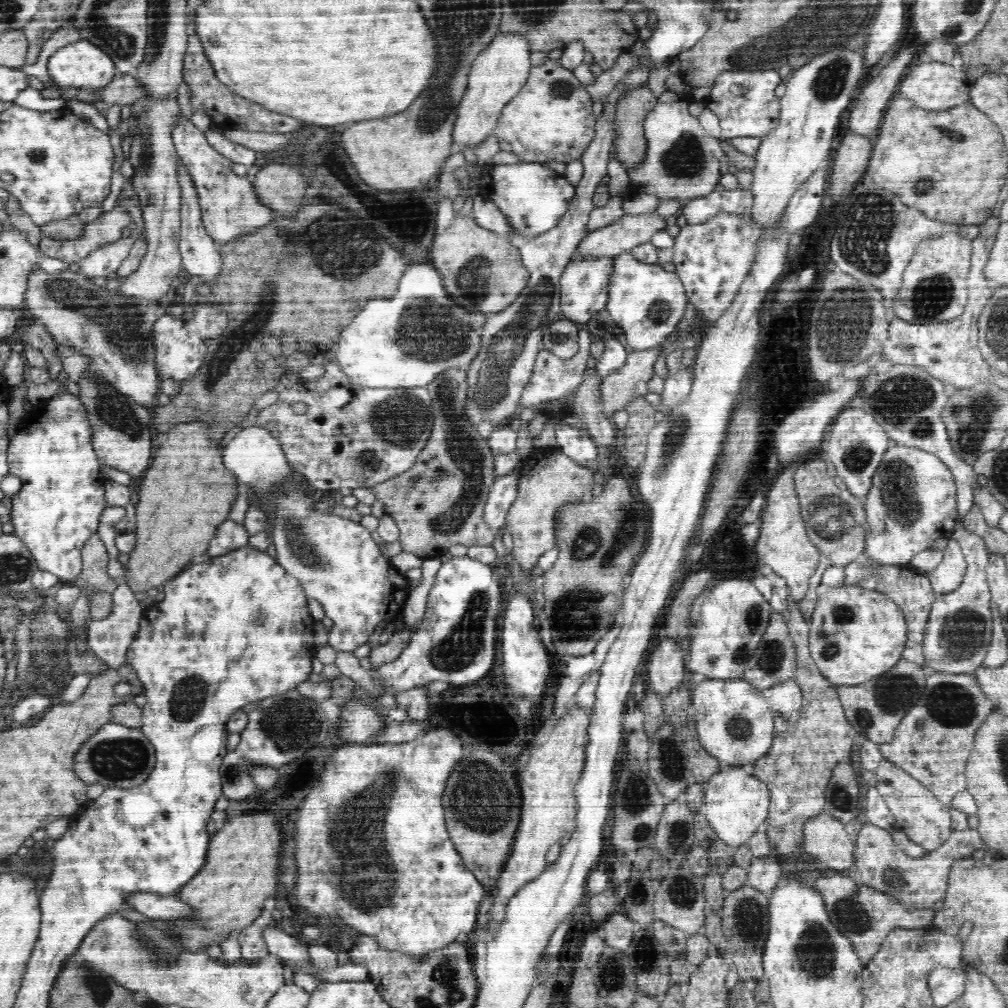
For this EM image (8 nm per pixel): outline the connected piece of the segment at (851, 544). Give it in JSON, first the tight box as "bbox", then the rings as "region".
{"bbox":[795,458,870,568],"region":[[[822,458],[810,459],[810,462],[796,469],[795,491],[808,538],[820,551],[822,559],[828,564],[843,568],[857,561],[865,552],[865,542],[858,542],[858,538],[865,538],[870,527],[864,502],[854,493],[836,488],[834,480],[826,474],[826,464],[822,462]]]}

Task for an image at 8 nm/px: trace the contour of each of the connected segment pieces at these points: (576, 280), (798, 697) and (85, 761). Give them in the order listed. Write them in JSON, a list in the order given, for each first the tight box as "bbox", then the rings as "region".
[{"bbox":[561,254,614,326],"region":[[[575,254],[561,274],[561,318],[586,326],[592,316],[605,310],[608,304],[608,284],[614,274],[613,257],[602,256],[590,260],[577,260]]]},{"bbox":[761,679,803,734],"region":[[[795,679],[785,680],[761,691],[768,706],[776,714],[776,734],[793,727],[799,718],[803,706],[803,694]]]},{"bbox":[75,721,157,789],"region":[[[108,721],[76,752],[75,772],[87,785],[102,784],[104,789],[138,787],[150,777],[157,764],[156,752],[144,733],[137,728],[128,728]]]}]

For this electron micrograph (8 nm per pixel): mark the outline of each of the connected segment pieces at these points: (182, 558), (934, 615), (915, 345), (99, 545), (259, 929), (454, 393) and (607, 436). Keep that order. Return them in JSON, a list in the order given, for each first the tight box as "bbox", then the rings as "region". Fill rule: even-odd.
[{"bbox":[123,416,240,594],"region":[[[206,416],[203,420],[176,424],[168,431],[168,438],[164,438],[166,444],[162,444],[162,450],[155,455],[158,458],[154,458],[152,466],[145,470],[141,485],[138,486],[138,503],[135,506],[136,544],[134,550],[128,554],[128,563],[123,566],[128,588],[133,589],[134,594],[144,594],[148,590],[160,588],[184,571],[192,558],[206,554],[208,542],[210,538],[214,538],[218,524],[228,519],[232,504],[236,504],[236,496],[240,496],[240,488],[237,487],[239,480],[231,470],[224,468],[224,440],[220,438],[218,442],[214,442],[210,438],[213,427],[211,422],[209,416]],[[180,486],[186,486],[182,494]]]},{"bbox":[922,521,993,674],"region":[[[963,521],[958,522],[952,534],[952,538],[962,547],[967,563],[963,582],[948,594],[936,595],[924,631],[922,654],[933,672],[973,674],[978,667],[982,667],[993,635],[991,590],[985,571],[989,552],[982,537],[963,528]]]},{"bbox":[879,232,996,390],"region":[[[980,232],[979,236],[972,240],[972,266],[969,271],[970,276],[968,276],[968,280],[970,280],[969,300],[965,312],[954,320],[938,322],[935,325],[910,324],[905,320],[891,316],[887,329],[889,338],[879,349],[884,359],[890,360],[894,365],[919,366],[932,377],[942,381],[944,386],[954,386],[957,390],[972,388],[972,386],[980,384],[981,381],[992,381],[991,368],[979,350],[977,325],[978,319],[980,319],[996,288],[996,285],[992,281],[988,281],[986,274],[984,274],[984,265],[991,255],[990,250],[986,248],[986,237],[987,233],[982,236],[982,232]]]},{"bbox":[65,534,116,593],"region":[[[92,534],[86,544],[82,546],[81,558],[83,561],[83,571],[74,579],[65,584],[70,584],[82,588],[87,586],[94,592],[102,591],[111,593],[116,590],[116,582],[108,573],[108,552],[105,544],[97,534]]]},{"bbox":[238,897,275,962],"region":[[[268,897],[268,900],[264,900],[264,912],[261,912],[250,926],[238,933],[242,955],[241,962],[255,962],[269,954],[268,945],[264,941],[262,932],[274,921],[275,898]]]},{"bbox":[369,368,523,559],"region":[[[448,368],[427,384],[436,418],[427,443],[412,468],[369,489],[382,502],[384,513],[397,522],[403,551],[420,559],[445,558],[454,544],[491,545],[495,530],[483,519],[485,504],[495,480],[516,470],[523,458],[517,451],[494,456],[476,431],[460,423],[468,400],[467,371]]]},{"bbox":[573,369,619,447],"region":[[[594,369],[584,370],[584,380],[574,394],[573,413],[582,419],[584,427],[597,446],[614,447],[614,440],[619,433],[613,420],[603,414],[599,384],[602,377]]]}]

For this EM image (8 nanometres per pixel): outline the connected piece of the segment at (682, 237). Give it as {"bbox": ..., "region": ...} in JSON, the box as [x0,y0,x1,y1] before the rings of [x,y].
{"bbox":[672,213,760,325],"region":[[[732,213],[716,215],[702,224],[687,224],[680,229],[672,248],[675,274],[685,289],[688,301],[700,310],[700,318],[706,324],[714,325],[714,322],[725,314],[725,310],[737,298],[741,285],[745,282],[749,270],[753,268],[752,262],[756,260],[756,242],[760,240],[760,236],[760,223],[756,223],[749,215]]]}

